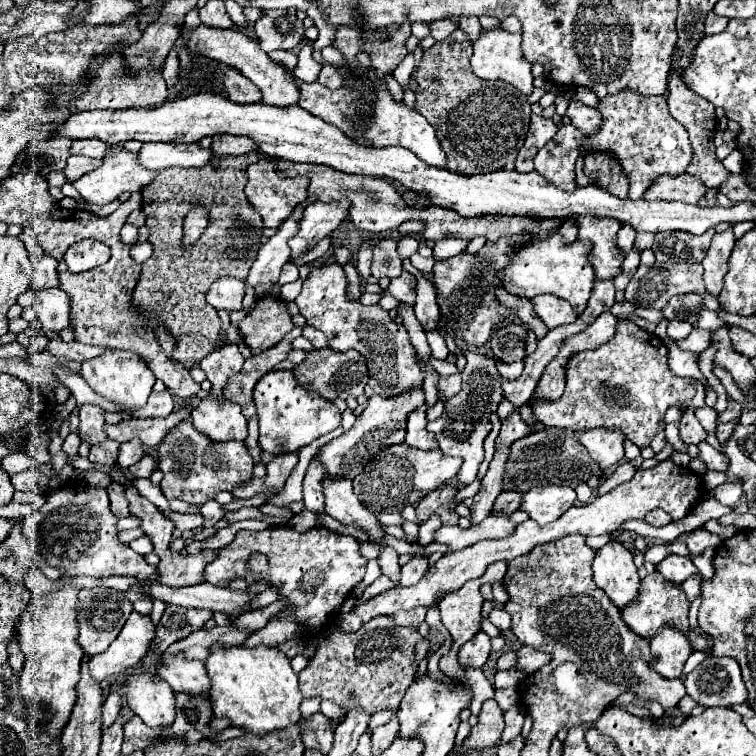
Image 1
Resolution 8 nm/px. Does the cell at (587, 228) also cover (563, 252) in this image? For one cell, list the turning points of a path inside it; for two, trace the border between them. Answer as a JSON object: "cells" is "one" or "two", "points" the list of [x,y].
{"cells":"two","points":[[577,239],[587,240],[591,243],[591,250],[588,252],[587,259],[595,272],[595,278]]}

